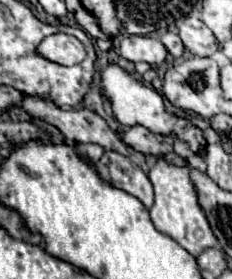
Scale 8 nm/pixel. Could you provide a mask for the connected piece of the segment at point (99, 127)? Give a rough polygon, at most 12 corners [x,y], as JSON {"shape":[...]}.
{"shape":[[40,97],[22,107],[56,125],[74,143],[130,155],[118,133],[94,111],[66,111]]}

